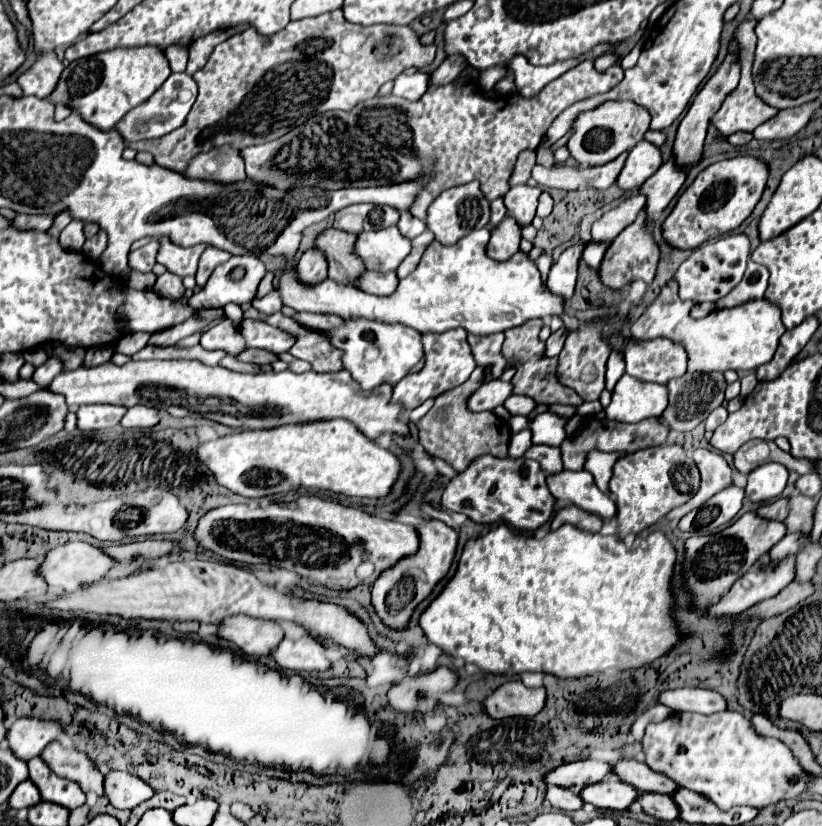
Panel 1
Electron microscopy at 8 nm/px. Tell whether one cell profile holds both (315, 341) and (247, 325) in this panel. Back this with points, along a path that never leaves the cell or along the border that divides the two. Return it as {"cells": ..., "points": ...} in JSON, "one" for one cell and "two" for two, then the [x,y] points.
{"cells":"two","points":[[243,319],[264,321],[286,332],[291,332],[296,337],[296,343],[289,352]]}

